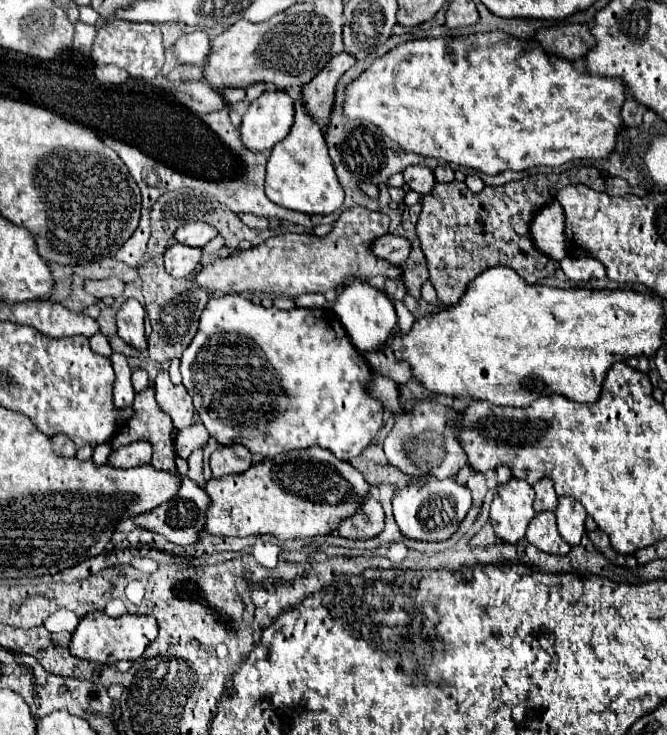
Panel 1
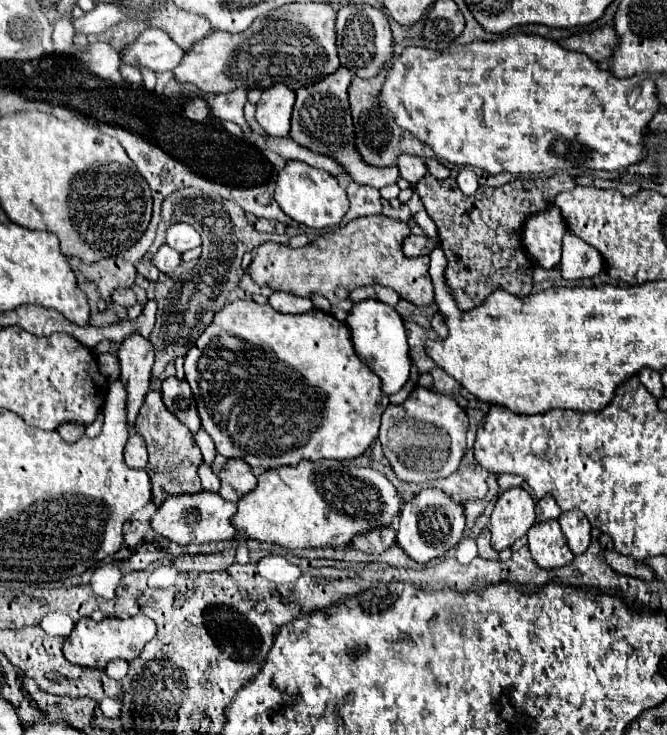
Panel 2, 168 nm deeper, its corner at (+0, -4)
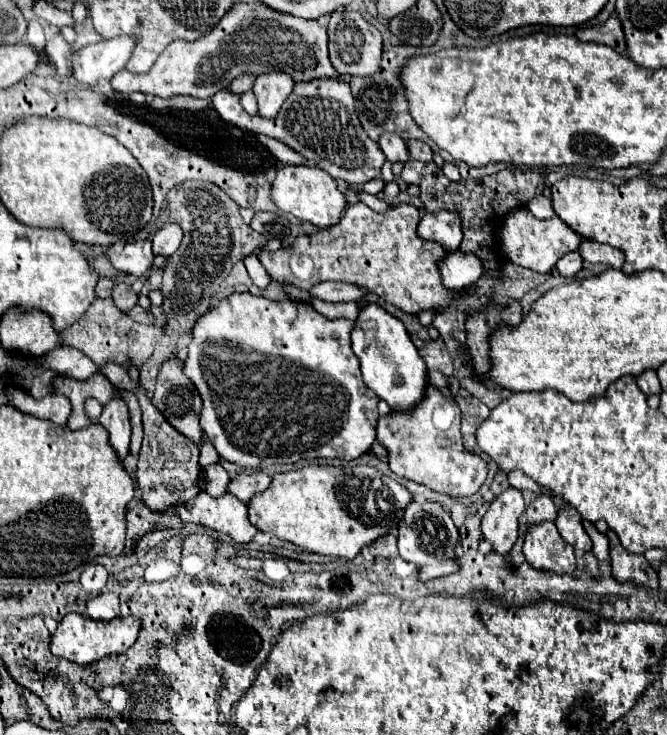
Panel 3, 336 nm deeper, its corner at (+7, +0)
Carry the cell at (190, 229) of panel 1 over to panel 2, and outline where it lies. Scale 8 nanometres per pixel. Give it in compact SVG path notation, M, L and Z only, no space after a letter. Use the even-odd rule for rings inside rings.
M177 222L177 224L171 224L167 230L167 244L177 252L187 252L191 248L201 246L201 240L195 228L191 228L191 224Z

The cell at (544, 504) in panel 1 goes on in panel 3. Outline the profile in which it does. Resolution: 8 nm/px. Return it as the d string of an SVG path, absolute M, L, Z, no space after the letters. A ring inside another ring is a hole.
M542 494L538 498L534 498L534 502L530 506L526 506L526 520L528 524L538 524L544 520L554 520L556 518L556 504L548 494Z

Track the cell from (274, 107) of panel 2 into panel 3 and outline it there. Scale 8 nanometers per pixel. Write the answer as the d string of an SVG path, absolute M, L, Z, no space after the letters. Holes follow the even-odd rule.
M270 72L270 74L258 76L252 88L258 100L258 116L270 118L270 120L276 118L280 106L284 104L292 88L294 88L294 82L284 72Z

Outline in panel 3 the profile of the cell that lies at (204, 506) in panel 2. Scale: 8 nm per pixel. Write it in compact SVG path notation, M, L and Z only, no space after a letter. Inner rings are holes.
M200 492L186 504L178 504L172 512L184 524L200 524L210 530L228 534L238 544L248 544L258 532L248 520L248 508L228 492L220 498Z

